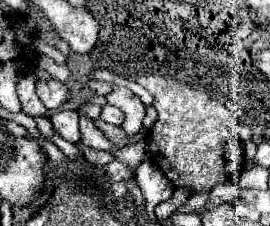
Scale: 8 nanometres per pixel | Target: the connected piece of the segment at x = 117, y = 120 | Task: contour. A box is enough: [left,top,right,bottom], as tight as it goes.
[100,105,124,125]

